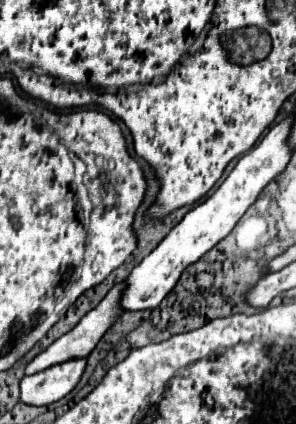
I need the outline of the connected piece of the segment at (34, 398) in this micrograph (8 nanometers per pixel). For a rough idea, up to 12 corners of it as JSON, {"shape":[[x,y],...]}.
{"shape":[[86,358],[54,364],[20,382],[20,400],[52,404],[74,390]]}

